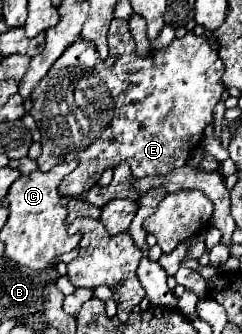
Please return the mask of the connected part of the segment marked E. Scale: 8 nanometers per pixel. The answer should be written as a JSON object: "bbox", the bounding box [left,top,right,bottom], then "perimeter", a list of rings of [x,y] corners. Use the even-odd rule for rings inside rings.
{"bbox":[29,18,225,196],"perimeter":[[[115,18],[109,26],[107,40],[107,60],[99,58],[95,44],[83,38],[75,40],[31,92],[33,106],[29,114],[35,118],[35,122],[39,122],[43,146],[43,154],[37,160],[39,170],[47,172],[53,166],[73,158],[79,158],[81,162],[61,182],[63,196],[81,196],[89,192],[101,178],[103,170],[115,168],[119,162],[127,162],[135,178],[161,176],[165,172],[171,172],[173,168],[181,168],[203,138],[205,126],[213,124],[213,108],[221,100],[221,94],[225,90],[221,82],[221,58],[211,48],[205,36],[187,32],[183,38],[175,38],[167,48],[139,58],[135,54],[135,42],[129,34],[129,24]]]}

